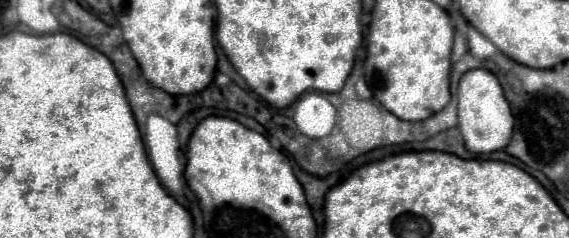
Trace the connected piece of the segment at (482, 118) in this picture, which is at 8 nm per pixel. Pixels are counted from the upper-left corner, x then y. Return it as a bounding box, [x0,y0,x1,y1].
[458,68,514,154]

